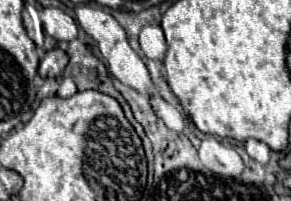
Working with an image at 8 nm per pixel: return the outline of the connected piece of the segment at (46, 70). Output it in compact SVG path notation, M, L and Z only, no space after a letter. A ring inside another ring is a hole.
M59 47L51 49L39 61L39 75L43 79L47 79L47 77L55 79L55 77L59 77L63 73L67 63L69 63L69 57L67 57L67 53L63 49L59 49Z

